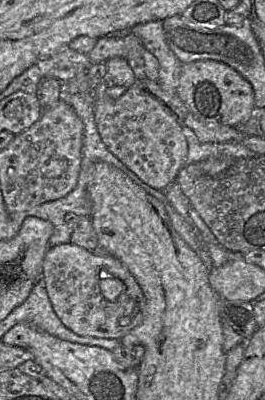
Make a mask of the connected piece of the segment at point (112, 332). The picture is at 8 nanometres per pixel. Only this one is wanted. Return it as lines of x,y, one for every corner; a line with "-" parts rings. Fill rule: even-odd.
72,243
51,246
44,258
40,281
46,288
55,314
66,328
79,336
120,341
144,319
145,300
141,287
122,262
106,253
88,251

